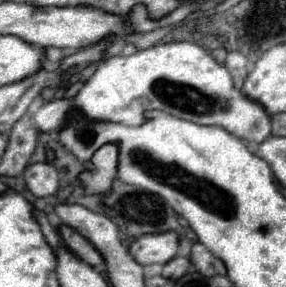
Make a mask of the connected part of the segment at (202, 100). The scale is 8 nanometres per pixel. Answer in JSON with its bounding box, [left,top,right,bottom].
[32,42,270,142]

